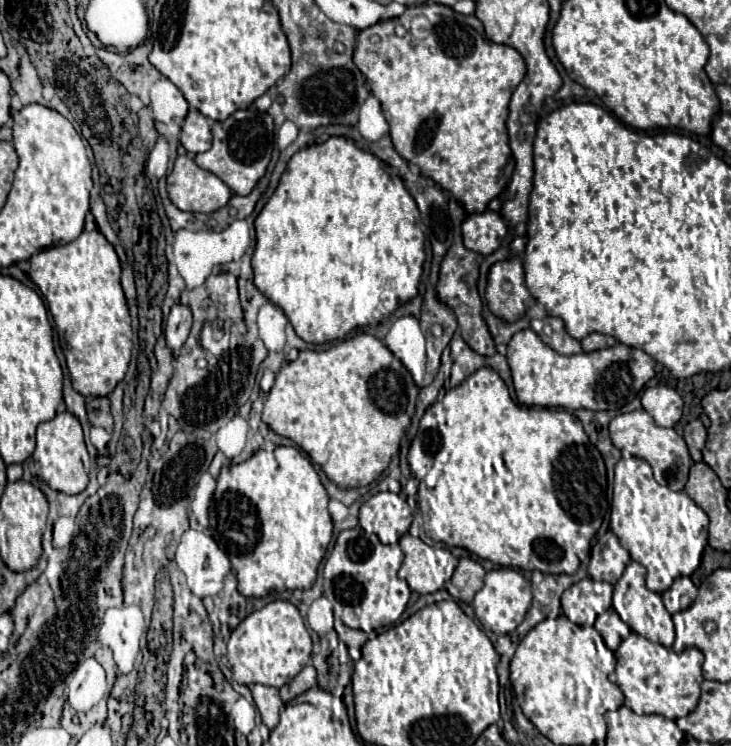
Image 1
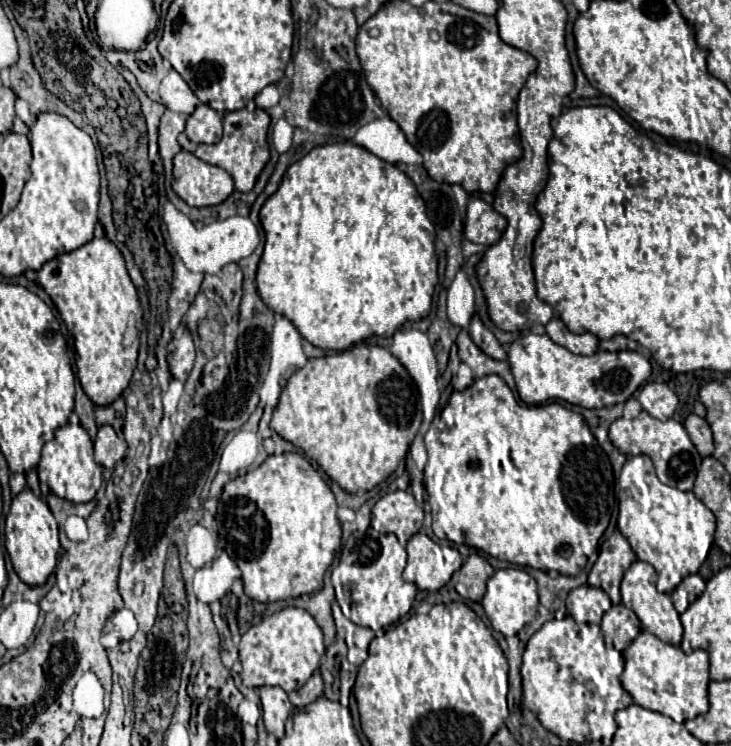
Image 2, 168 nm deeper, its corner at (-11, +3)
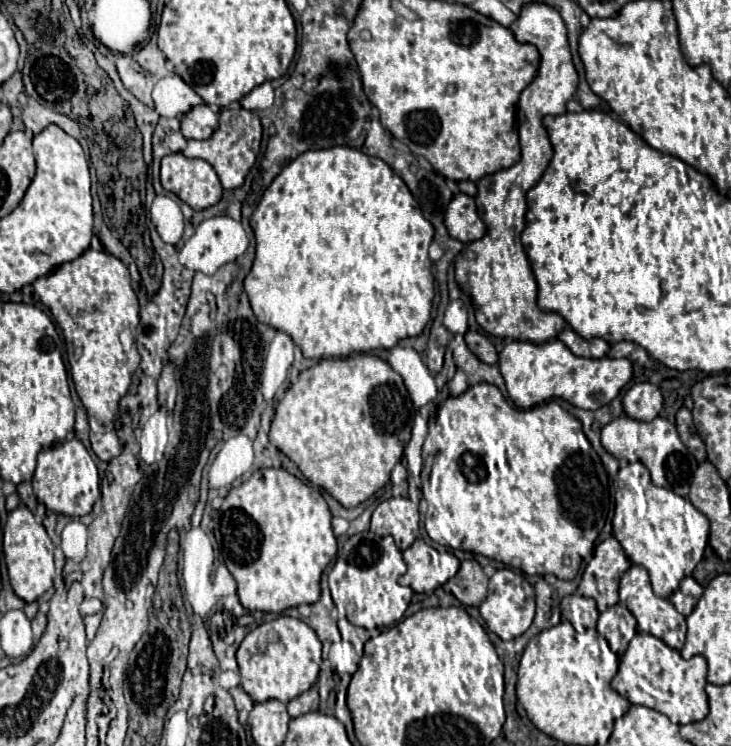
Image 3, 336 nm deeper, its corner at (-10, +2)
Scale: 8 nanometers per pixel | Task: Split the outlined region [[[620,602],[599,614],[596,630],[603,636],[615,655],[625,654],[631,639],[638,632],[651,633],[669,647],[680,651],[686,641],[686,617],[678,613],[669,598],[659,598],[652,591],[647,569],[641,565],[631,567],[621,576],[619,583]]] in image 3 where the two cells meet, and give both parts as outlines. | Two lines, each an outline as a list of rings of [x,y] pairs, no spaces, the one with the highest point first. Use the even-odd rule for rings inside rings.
[[[631,564],[631,567],[621,576],[619,597],[622,605],[635,616],[638,632],[651,633],[669,647],[680,651],[686,641],[686,617],[678,613],[669,598],[659,598],[652,591],[652,585],[647,569],[641,565]]]
[[[618,602],[599,614],[596,630],[606,639],[611,651],[621,657],[638,633],[637,620],[625,605]]]

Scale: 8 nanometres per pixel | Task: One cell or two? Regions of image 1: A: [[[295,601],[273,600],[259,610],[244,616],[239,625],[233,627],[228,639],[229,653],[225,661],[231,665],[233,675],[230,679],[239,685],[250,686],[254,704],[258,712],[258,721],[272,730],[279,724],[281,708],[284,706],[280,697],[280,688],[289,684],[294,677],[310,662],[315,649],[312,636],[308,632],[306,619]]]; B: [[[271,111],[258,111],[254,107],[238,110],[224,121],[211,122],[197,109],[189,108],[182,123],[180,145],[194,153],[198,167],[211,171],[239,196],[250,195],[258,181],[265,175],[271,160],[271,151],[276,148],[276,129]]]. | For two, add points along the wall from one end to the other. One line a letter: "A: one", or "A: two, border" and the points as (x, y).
A: two, border (251, 687), (256, 683), (260, 683), (275, 686), (279, 689)
B: two, border (211, 122), (211, 143), (206, 150), (195, 154)

